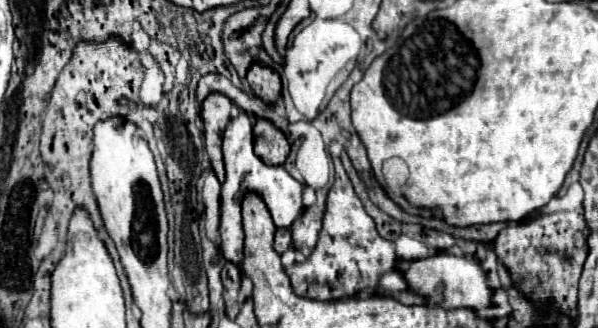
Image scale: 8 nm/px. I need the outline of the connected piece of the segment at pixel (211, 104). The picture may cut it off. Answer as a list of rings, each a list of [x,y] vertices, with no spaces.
[[[219,92],[209,94],[201,104],[205,148],[207,148],[209,160],[213,164],[213,170],[221,182],[225,178],[223,154],[221,154],[221,136],[223,136],[223,130],[225,130],[229,118],[231,118],[229,112],[231,112],[231,100]]]

